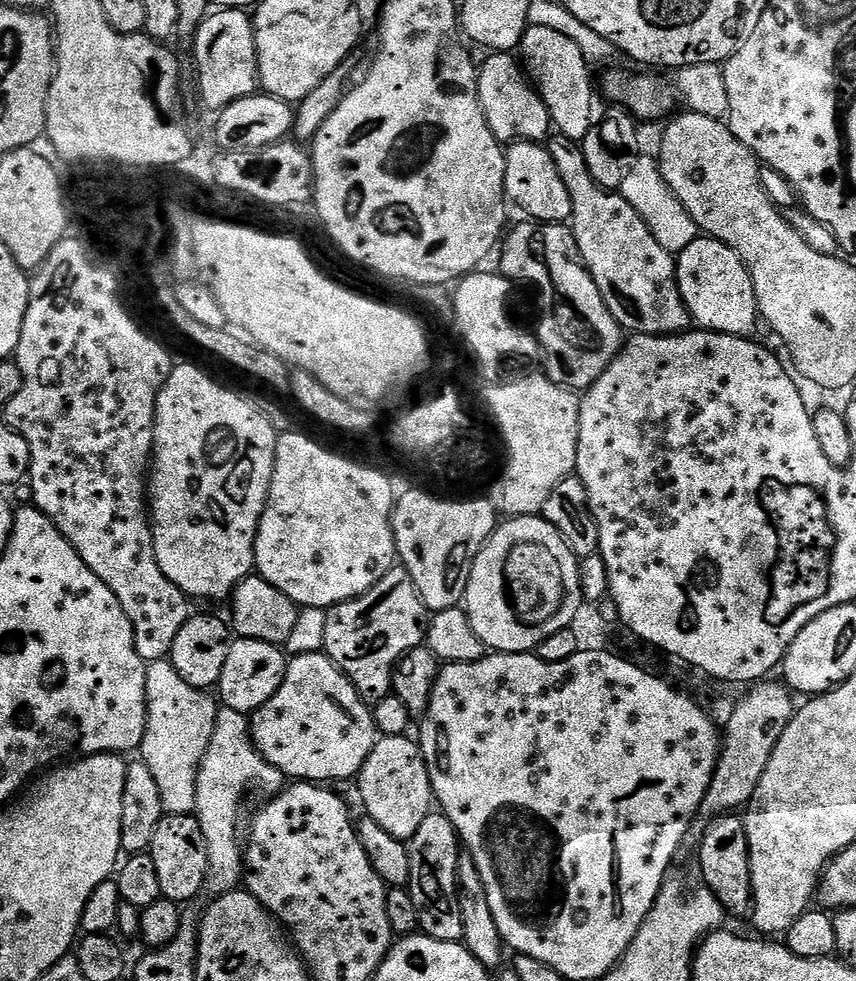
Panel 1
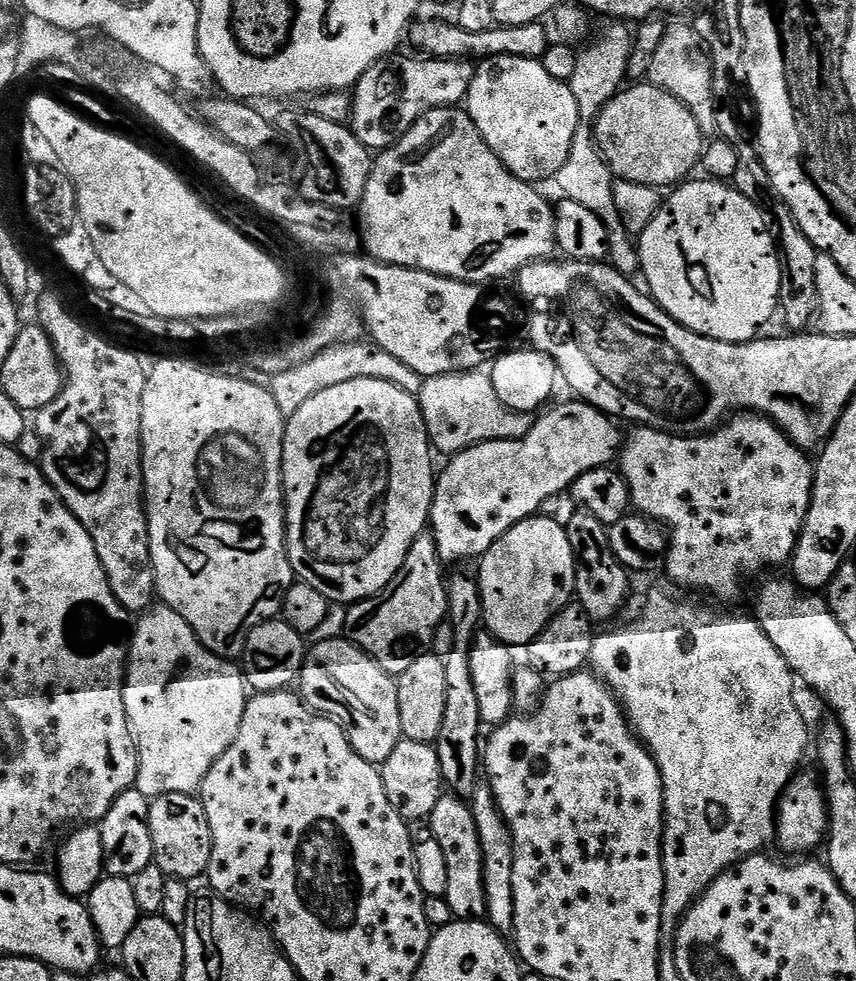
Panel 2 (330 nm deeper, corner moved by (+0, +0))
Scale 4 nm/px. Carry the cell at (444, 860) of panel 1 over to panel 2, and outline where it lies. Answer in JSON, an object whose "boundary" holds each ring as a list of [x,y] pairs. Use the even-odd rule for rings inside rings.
{"boundary":[[[444,794],[426,822],[434,830],[434,838],[438,838],[442,855],[446,858],[447,885],[443,898],[450,902],[453,917],[457,920],[484,920],[486,892],[482,886],[482,848],[478,846],[478,826],[474,826],[471,807],[463,799]]]}

